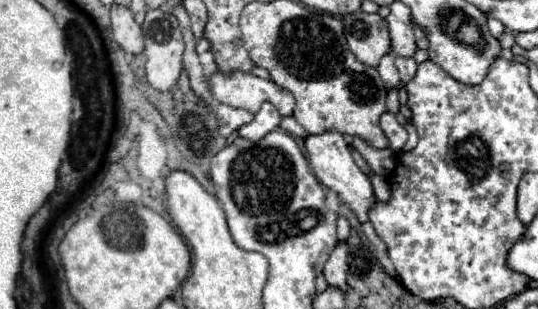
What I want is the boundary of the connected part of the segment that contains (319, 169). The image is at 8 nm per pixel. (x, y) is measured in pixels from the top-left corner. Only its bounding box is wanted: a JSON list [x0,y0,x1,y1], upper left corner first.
[303,130,375,222]

